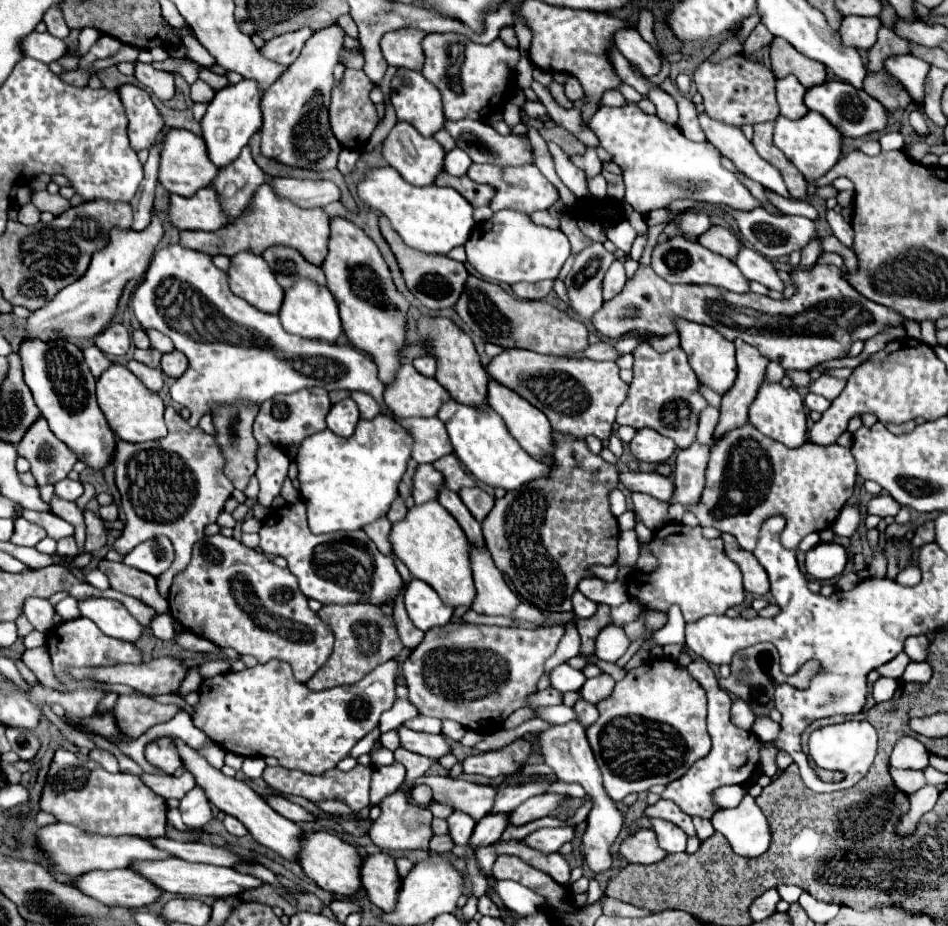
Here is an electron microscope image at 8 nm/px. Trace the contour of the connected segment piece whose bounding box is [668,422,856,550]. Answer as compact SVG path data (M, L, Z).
M750 422L740 428L726 432L718 438L710 448L710 462L706 468L706 488L702 492L702 500L696 506L672 504L668 512L670 522L680 522L684 510L692 510L702 526L714 526L722 532L730 532L738 538L744 550L754 550L758 544L758 534L762 522L774 514L782 514L786 518L786 526L781 534L781 542L785 548L798 548L800 540L810 532L820 532L830 528L840 514L844 502L852 496L856 482L856 462L850 448L842 446L818 446L812 442L802 444L802 448L786 448L772 438L766 438Z

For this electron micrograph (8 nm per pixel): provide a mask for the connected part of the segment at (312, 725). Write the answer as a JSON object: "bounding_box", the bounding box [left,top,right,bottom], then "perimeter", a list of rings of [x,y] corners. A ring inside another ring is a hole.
{"bounding_box":[192,658,398,774],"perimeter":[[[276,658],[266,664],[256,664],[254,668],[202,680],[200,704],[194,708],[192,720],[226,752],[240,756],[274,756],[284,768],[302,770],[306,774],[324,774],[350,754],[352,746],[378,724],[384,710],[392,708],[396,700],[396,676],[398,662],[390,660],[376,666],[376,670],[366,674],[358,684],[312,692],[292,676],[288,662]]]}

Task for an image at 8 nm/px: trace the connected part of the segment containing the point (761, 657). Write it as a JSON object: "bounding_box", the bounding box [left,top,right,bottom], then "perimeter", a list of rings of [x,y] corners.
{"bounding_box":[720,642,820,718],"perimeter":[[[770,642],[758,643],[752,648],[744,648],[740,650],[732,664],[730,664],[730,676],[728,678],[720,678],[720,686],[732,694],[736,694],[738,698],[742,698],[744,702],[748,702],[750,710],[760,718],[760,716],[770,716],[770,710],[774,708],[774,690],[776,686],[784,684],[786,680],[798,680],[798,686],[808,686],[810,680],[814,678],[814,674],[818,674],[820,666],[818,662],[810,660],[806,662],[800,672],[796,672],[794,676],[784,676],[782,670],[780,670],[780,664],[778,664],[778,650],[774,648],[774,645]]]}

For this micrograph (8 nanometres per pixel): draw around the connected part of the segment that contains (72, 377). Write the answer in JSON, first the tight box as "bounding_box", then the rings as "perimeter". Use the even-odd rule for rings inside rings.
{"bounding_box":[20,340,116,470],"perimeter":[[[26,340],[20,344],[24,380],[34,394],[34,402],[48,420],[50,430],[78,454],[90,470],[104,470],[114,460],[116,434],[110,432],[108,422],[96,402],[96,380],[82,358],[82,350],[66,340]]]}

